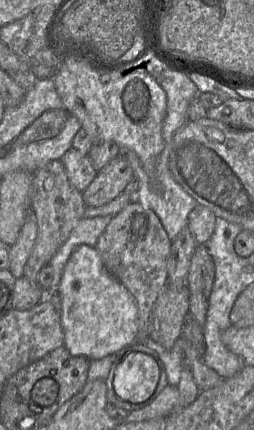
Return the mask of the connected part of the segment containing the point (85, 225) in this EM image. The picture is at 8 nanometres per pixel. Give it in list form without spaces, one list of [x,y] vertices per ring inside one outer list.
[[[97,216],[93,218],[83,217],[71,231],[68,239],[61,245],[49,264],[53,269],[53,278],[50,287],[45,292],[45,298],[51,302],[54,308],[60,312],[62,302],[57,294],[63,276],[64,268],[74,252],[81,244],[95,247],[99,236],[103,233],[113,216]]]

